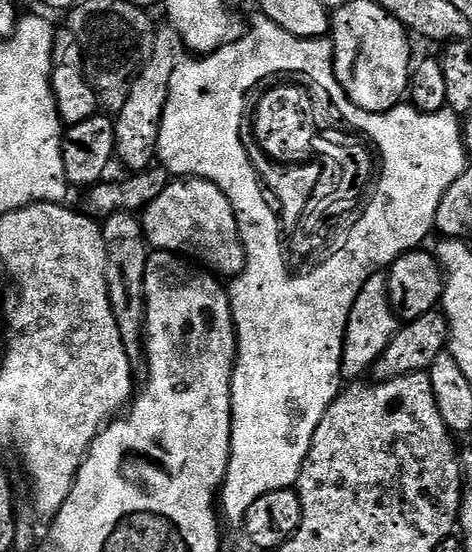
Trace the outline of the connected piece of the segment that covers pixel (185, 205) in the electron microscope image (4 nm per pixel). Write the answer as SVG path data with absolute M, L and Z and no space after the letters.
M180 177L169 182L162 197L144 208L142 222L145 237L157 251L171 251L173 255L195 261L201 268L228 281L244 272L246 253L236 210L230 205L226 193L210 181Z

